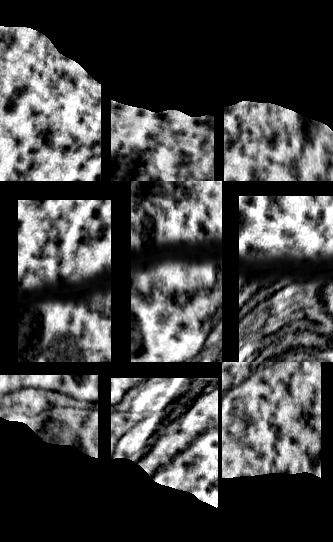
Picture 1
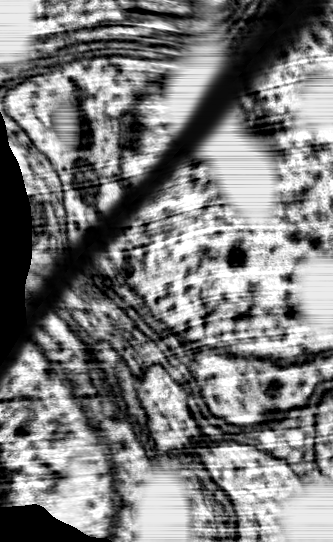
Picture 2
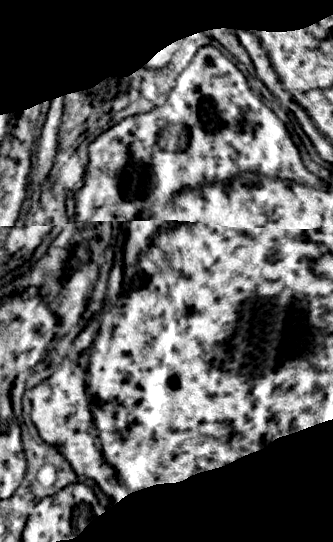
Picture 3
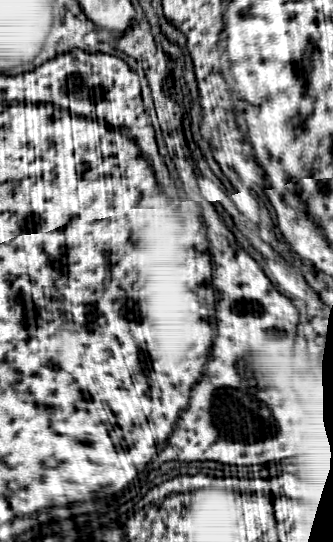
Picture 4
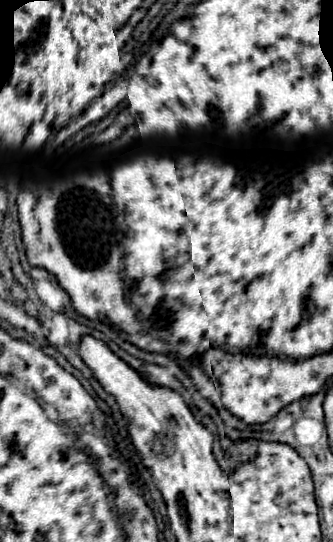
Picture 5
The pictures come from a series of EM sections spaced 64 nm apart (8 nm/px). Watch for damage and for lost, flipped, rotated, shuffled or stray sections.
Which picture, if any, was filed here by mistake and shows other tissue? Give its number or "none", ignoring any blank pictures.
none

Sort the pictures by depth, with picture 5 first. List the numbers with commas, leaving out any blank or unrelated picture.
5, 3, 2, 1, 4

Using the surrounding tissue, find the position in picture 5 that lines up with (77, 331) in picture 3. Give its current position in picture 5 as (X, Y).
(189, 391)

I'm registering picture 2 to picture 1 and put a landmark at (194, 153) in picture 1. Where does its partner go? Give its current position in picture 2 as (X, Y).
(310, 208)

